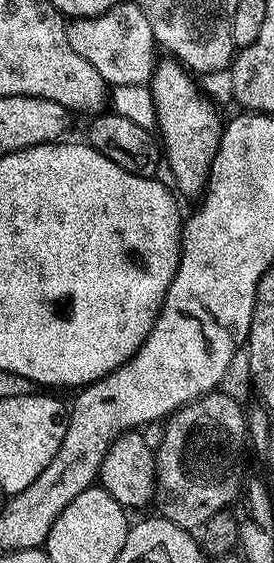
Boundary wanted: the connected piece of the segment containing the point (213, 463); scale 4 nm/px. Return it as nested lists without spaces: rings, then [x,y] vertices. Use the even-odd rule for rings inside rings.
[[[215,390],[208,393],[207,396],[201,396],[198,400],[193,400],[191,404],[186,404],[178,409],[173,416],[165,421],[166,433],[162,436],[162,441],[156,444],[156,504],[162,507],[161,515],[167,520],[171,520],[176,526],[187,530],[198,530],[212,514],[227,511],[241,497],[244,491],[244,485],[247,483],[246,477],[246,454],[248,458],[248,449],[251,447],[249,426],[247,424],[247,409],[241,408],[228,393],[223,390]]]

